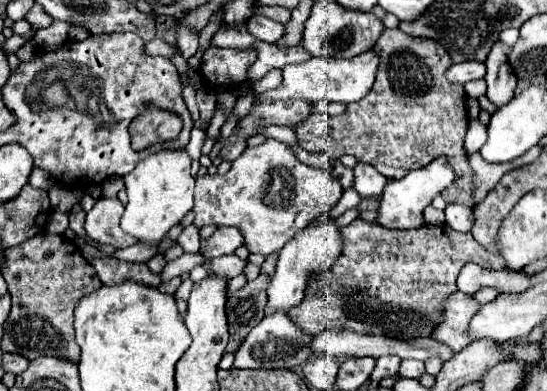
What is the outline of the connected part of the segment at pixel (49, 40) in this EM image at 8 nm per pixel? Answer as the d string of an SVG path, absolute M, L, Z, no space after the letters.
M53 21L49 27L39 29L35 33L35 43L39 45L39 49L55 51L57 47L61 47L61 43L67 41L67 29L69 29L69 23Z

